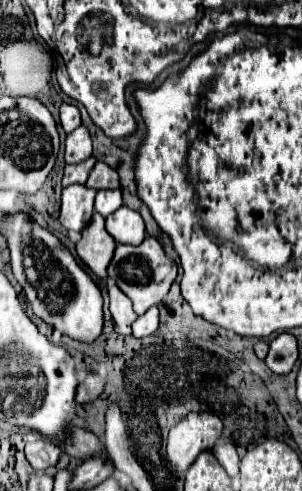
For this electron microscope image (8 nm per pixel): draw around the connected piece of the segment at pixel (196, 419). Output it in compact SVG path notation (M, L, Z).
M189 413L169 431L167 457L175 471L185 473L201 451L211 451L223 431L223 423L213 413Z

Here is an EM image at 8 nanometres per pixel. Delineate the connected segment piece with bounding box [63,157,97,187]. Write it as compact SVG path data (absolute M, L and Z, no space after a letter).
M89 157L77 165L65 165L65 175L63 175L63 185L73 185L73 183L85 183L89 179L91 167L97 163L95 157Z

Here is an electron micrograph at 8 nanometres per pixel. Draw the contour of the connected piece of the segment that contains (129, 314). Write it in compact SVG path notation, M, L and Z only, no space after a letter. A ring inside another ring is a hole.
M109 285L109 311L115 323L115 331L119 335L131 335L131 325L137 319L133 307L131 307L131 299L115 285Z

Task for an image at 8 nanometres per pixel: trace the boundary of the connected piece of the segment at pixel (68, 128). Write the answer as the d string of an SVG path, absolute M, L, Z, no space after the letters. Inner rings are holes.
M63 103L61 105L61 127L65 129L65 133L71 133L73 129L77 129L81 125L81 115L79 109L75 105Z

